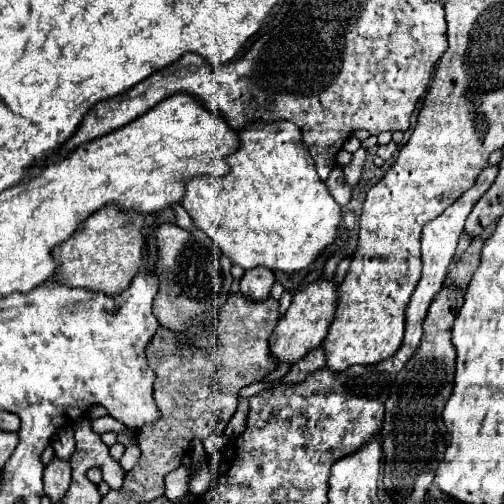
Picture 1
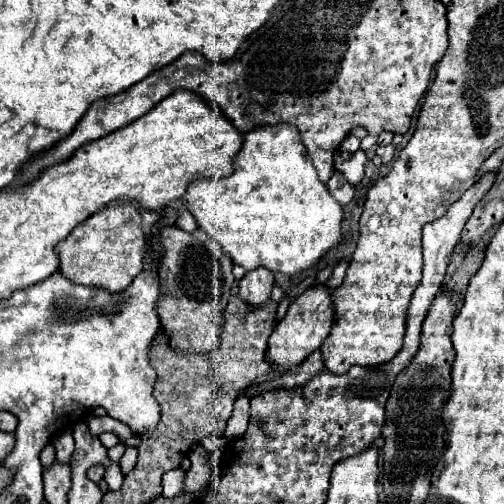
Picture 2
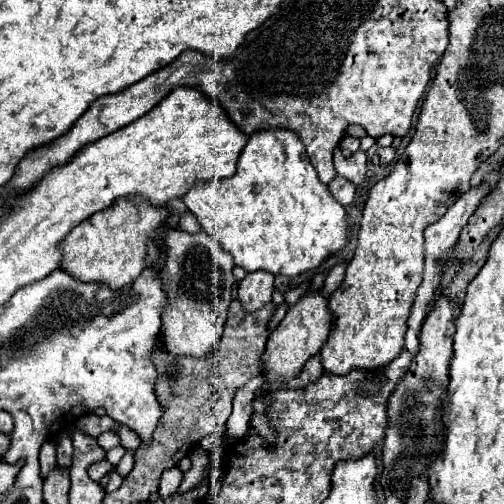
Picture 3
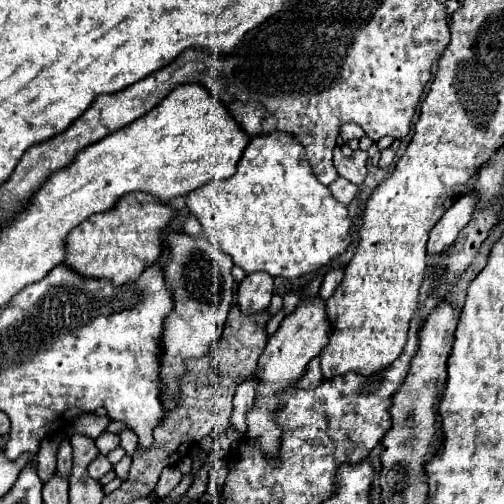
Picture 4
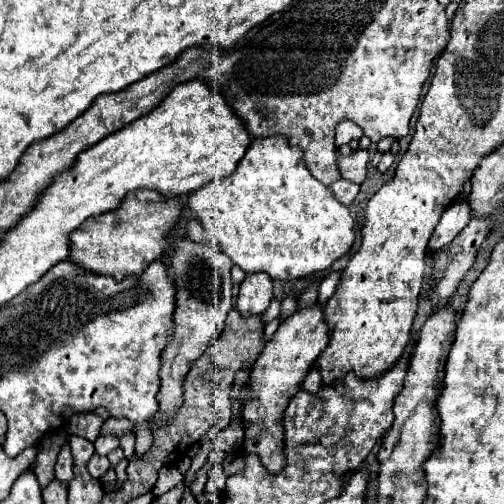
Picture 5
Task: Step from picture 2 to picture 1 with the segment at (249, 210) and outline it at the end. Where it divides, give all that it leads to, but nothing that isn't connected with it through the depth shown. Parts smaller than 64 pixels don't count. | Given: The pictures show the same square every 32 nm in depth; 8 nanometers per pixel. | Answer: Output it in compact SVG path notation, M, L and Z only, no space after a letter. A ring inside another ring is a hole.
M280 120L274 124L254 122L238 132L240 148L228 156L230 174L222 178L198 176L188 180L182 206L192 216L196 228L208 232L224 256L246 270L256 266L266 266L270 270L280 270L286 274L300 272L308 268L326 246L330 246L338 236L338 226L342 220L342 206L330 196L326 184L320 180L314 168L314 160L302 142L300 128L292 122Z

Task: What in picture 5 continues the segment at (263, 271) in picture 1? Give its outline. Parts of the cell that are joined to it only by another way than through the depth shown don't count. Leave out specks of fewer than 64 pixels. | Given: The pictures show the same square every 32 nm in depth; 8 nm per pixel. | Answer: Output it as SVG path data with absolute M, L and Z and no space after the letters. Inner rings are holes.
M248 274L240 284L236 308L242 316L262 314L272 300L272 280L268 274Z

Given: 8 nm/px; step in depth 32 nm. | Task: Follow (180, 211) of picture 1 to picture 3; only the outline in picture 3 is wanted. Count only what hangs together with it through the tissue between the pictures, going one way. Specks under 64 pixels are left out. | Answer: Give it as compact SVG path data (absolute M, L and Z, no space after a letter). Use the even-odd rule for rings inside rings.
M186 212L186 214L182 216L182 220L180 220L180 228L186 230L188 234L196 234L196 232L200 232L200 224L198 224L198 220L196 220L190 212Z

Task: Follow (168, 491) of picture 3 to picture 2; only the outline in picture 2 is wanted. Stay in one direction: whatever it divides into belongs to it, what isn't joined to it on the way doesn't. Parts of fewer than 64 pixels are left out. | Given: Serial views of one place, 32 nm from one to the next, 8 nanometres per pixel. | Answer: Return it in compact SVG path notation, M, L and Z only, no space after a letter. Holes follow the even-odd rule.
M176 468L176 470L170 470L164 474L164 480L162 480L162 496L164 498L174 498L174 496L182 494L184 474L186 472L182 468Z

